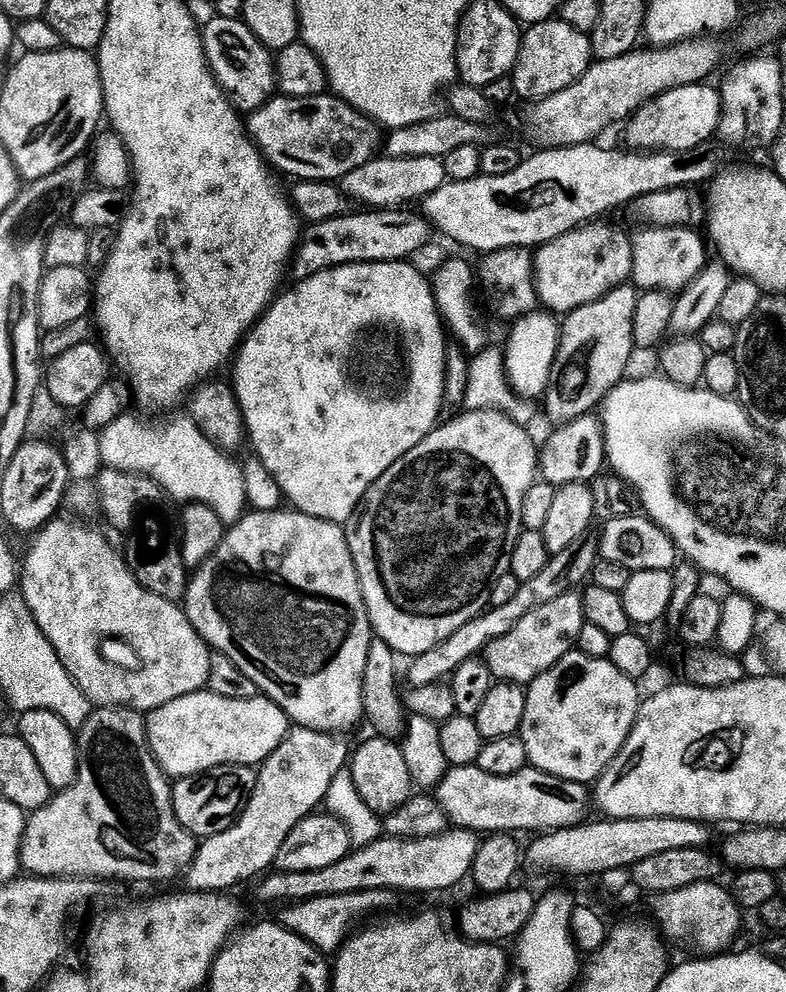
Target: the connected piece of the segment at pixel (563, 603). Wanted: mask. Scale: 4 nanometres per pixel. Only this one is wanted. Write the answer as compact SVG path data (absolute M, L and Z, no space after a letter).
M569 590L552 602L530 610L508 633L487 645L486 659L493 677L500 682L531 684L577 647L576 639L584 623L583 599Z

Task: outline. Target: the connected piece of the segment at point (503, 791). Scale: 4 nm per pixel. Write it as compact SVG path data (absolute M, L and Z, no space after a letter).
M470 764L449 767L440 783L434 789L436 801L448 815L455 827L472 829L478 834L495 834L500 831L519 832L522 828L540 828L536 830L555 830L561 827L575 826L585 819L590 806L589 785L570 782L554 774L546 774L531 766L523 768L518 774L495 776L486 774L486 770Z

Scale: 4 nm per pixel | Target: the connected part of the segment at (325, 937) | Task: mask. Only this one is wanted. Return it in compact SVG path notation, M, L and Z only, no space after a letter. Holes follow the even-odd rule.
M388 890L378 892L351 892L350 894L330 894L322 898L298 900L287 905L288 908L281 916L279 923L298 934L306 942L325 954L335 954L348 939L350 933L361 923L363 916L384 908L392 900L393 893ZM356 924L356 925L355 925ZM353 927L353 928L352 928ZM352 928L352 929L351 929Z

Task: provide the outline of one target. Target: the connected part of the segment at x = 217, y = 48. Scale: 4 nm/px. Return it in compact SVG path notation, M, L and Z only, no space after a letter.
M216 16L208 25L203 25L202 35L208 64L233 104L241 109L255 110L273 99L277 91L273 53L248 29L243 19Z

